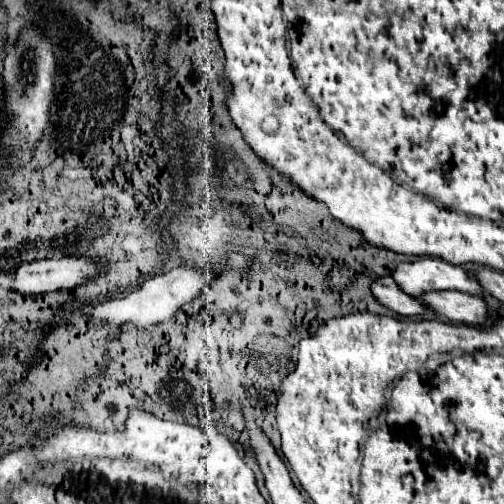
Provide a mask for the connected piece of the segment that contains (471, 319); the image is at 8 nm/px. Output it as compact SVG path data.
M430 291L420 295L422 303L430 307L432 313L438 317L446 317L452 323L466 323L466 325L482 325L488 317L486 303L470 293L462 291Z

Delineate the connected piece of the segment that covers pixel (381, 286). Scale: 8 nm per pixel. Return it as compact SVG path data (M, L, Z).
M378 277L370 285L370 291L378 303L382 303L384 307L388 307L400 315L422 315L428 311L416 297L402 293L398 289L398 285L394 283L394 279L390 279L390 277Z

